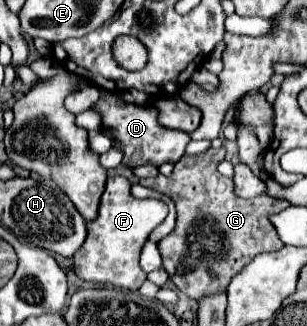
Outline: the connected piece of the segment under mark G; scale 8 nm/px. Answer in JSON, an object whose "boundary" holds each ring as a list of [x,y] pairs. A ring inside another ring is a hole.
{"boundary":[[[207,149],[205,153],[179,159],[175,163],[175,169],[169,177],[157,175],[153,179],[139,179],[141,185],[147,185],[155,191],[161,191],[169,195],[177,207],[177,225],[171,235],[161,239],[159,253],[163,257],[163,267],[169,273],[169,279],[177,285],[181,293],[185,293],[189,299],[201,299],[203,295],[211,293],[223,293],[229,285],[229,281],[247,265],[251,259],[263,251],[277,251],[283,247],[283,241],[279,239],[273,223],[269,221],[271,215],[287,209],[291,203],[283,199],[273,199],[269,195],[253,197],[253,199],[239,199],[233,193],[233,181],[229,177],[223,177],[217,171],[217,163],[225,157],[225,149]]]}

